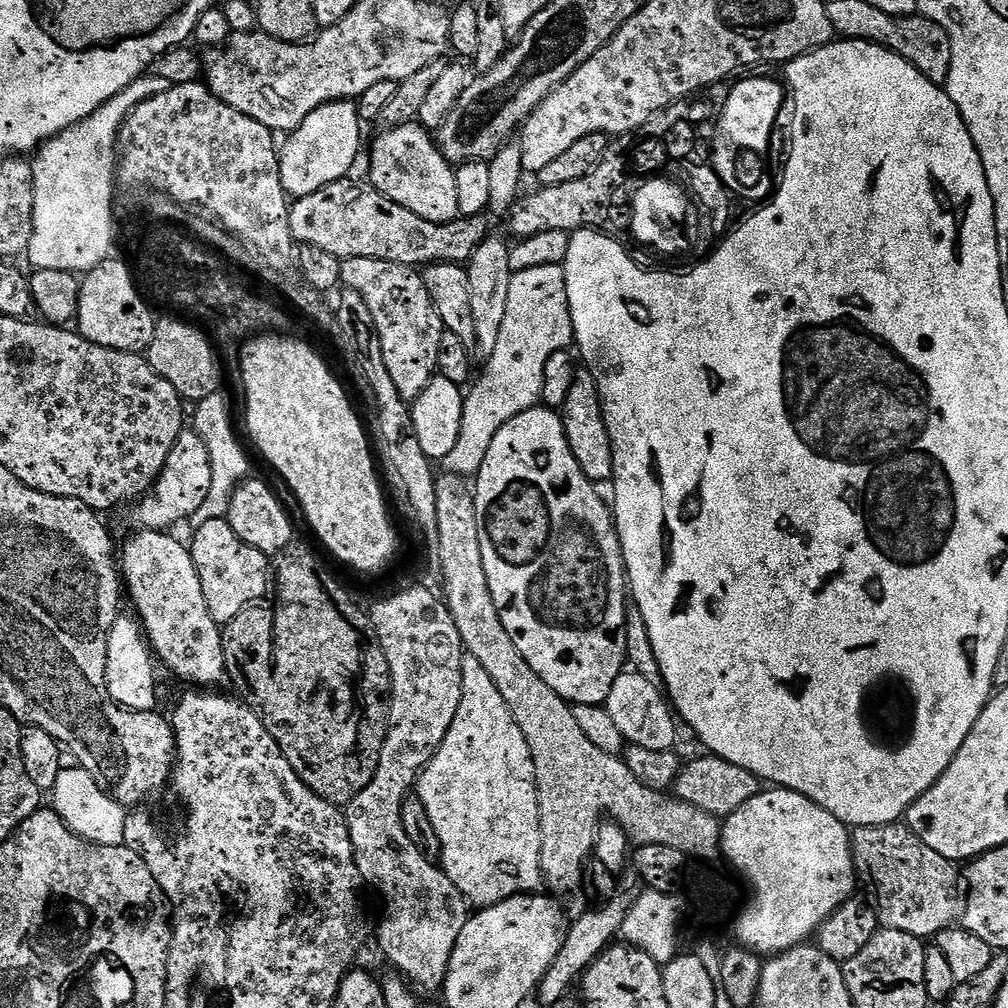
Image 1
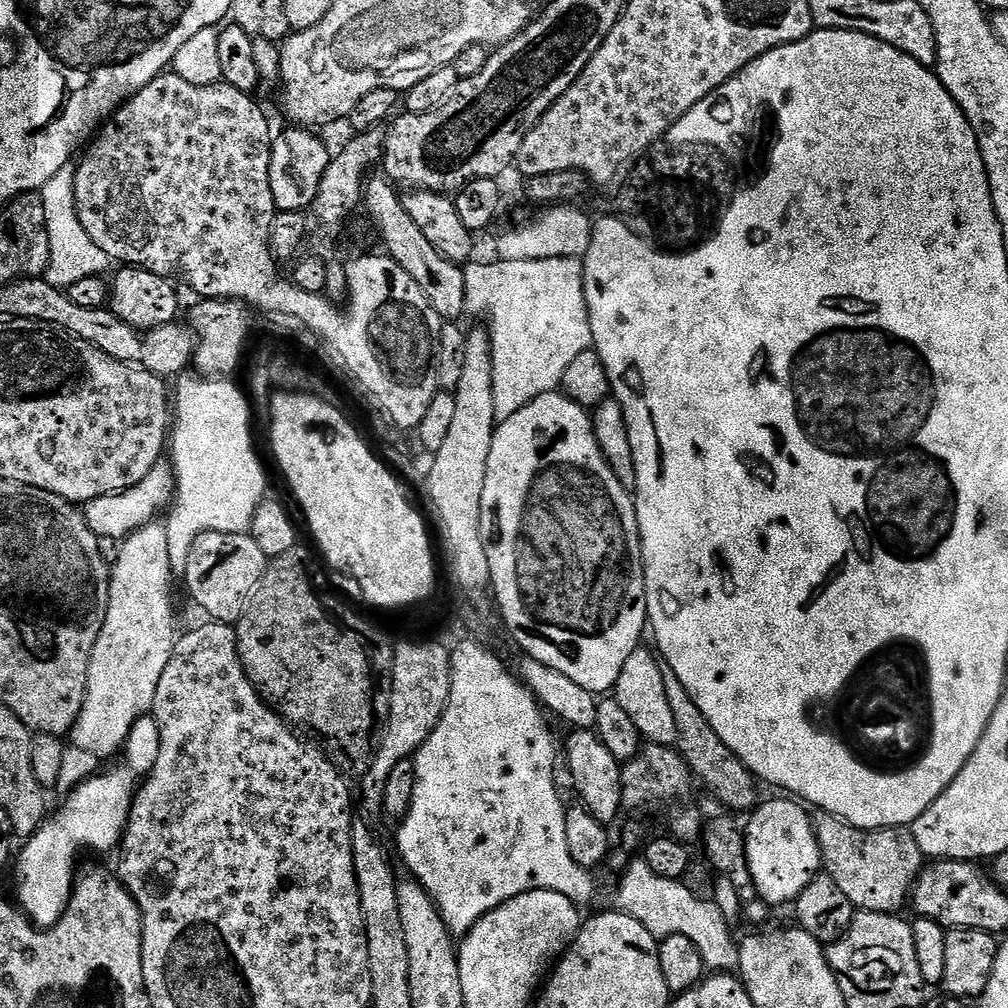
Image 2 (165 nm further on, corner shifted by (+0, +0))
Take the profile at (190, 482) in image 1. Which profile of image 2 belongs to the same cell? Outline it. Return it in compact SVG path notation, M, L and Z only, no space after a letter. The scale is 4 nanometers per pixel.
M161 462L134 486L125 492L118 494L106 494L102 498L94 498L83 505L82 511L86 518L86 526L94 530L94 534L100 537L101 541L116 540L122 542L130 534L134 534L142 526L153 523L160 511L171 505L176 494L176 474L172 470L171 463Z

